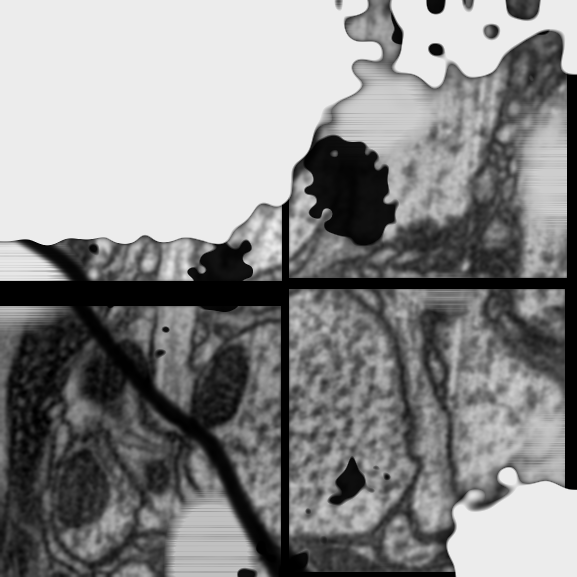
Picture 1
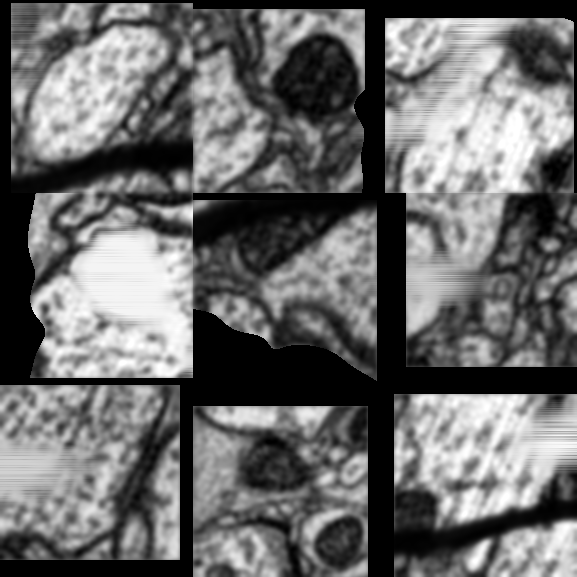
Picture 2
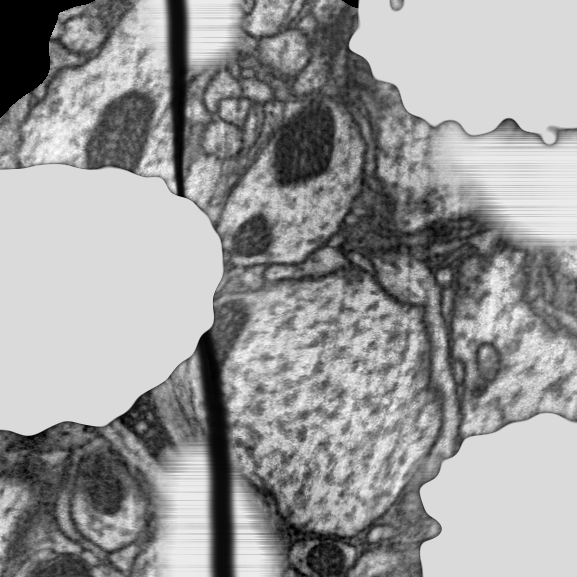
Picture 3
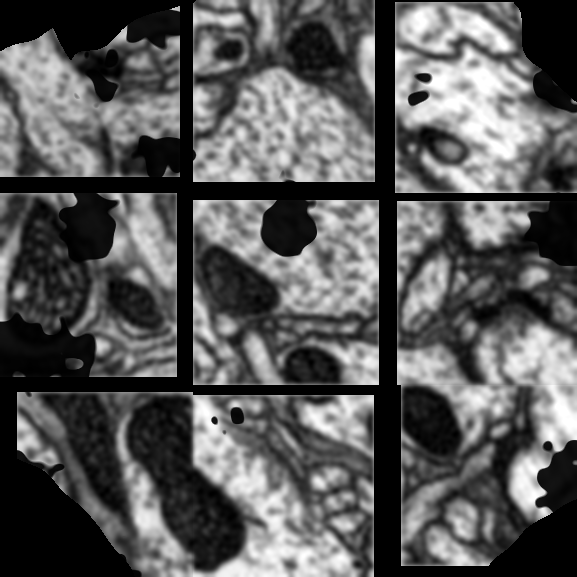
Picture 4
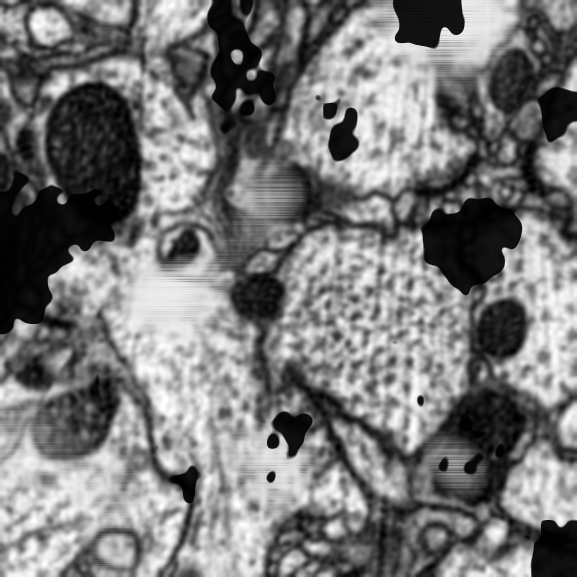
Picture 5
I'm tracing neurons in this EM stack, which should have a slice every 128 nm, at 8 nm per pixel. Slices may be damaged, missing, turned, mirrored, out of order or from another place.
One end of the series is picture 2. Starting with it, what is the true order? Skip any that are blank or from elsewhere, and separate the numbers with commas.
2, 1, 3, 4, 5

